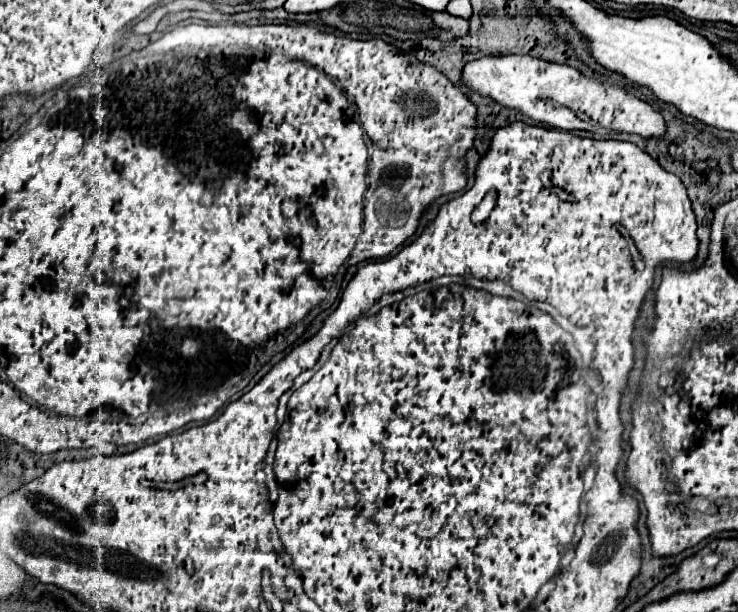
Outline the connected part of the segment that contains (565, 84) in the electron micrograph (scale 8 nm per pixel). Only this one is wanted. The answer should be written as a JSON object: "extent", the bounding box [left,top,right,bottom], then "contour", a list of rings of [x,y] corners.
{"extent":[461,56,665,138],"contour":[[[483,56],[479,60],[467,62],[461,72],[461,84],[479,96],[499,102],[501,106],[523,112],[535,122],[561,130],[589,130],[597,134],[633,132],[643,138],[661,136],[665,132],[661,114],[657,114],[643,100],[625,94],[613,84],[585,78],[571,66],[547,62],[533,56]]]}

